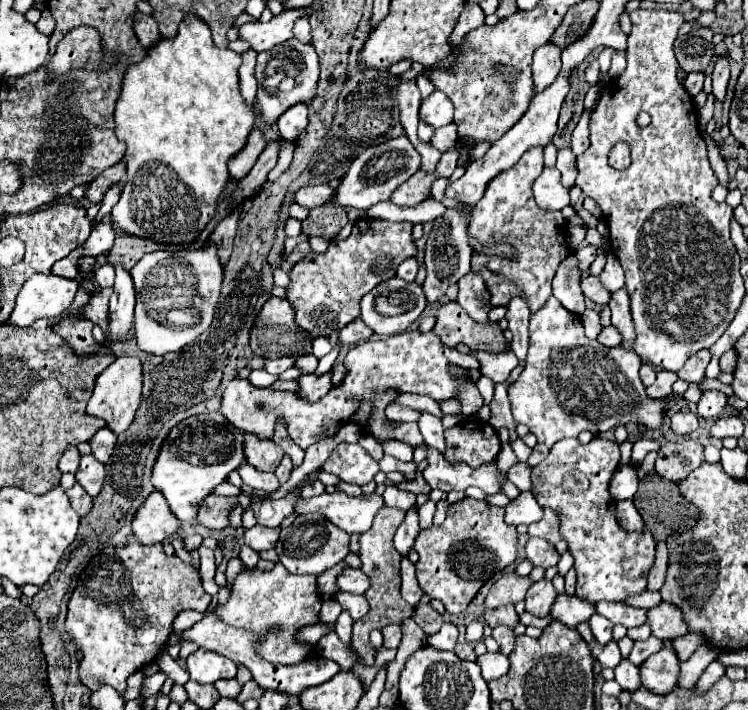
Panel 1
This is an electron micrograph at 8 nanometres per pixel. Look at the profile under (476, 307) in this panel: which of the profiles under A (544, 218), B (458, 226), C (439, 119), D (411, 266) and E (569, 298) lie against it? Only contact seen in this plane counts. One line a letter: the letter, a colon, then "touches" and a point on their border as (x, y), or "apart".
A: touches (484, 286)
B: touches (463, 276)
C: apart
D: apart
E: apart

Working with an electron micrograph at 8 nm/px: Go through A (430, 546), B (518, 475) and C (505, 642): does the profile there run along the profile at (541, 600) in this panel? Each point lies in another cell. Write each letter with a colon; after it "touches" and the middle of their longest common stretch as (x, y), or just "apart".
A: apart
B: apart
C: apart

